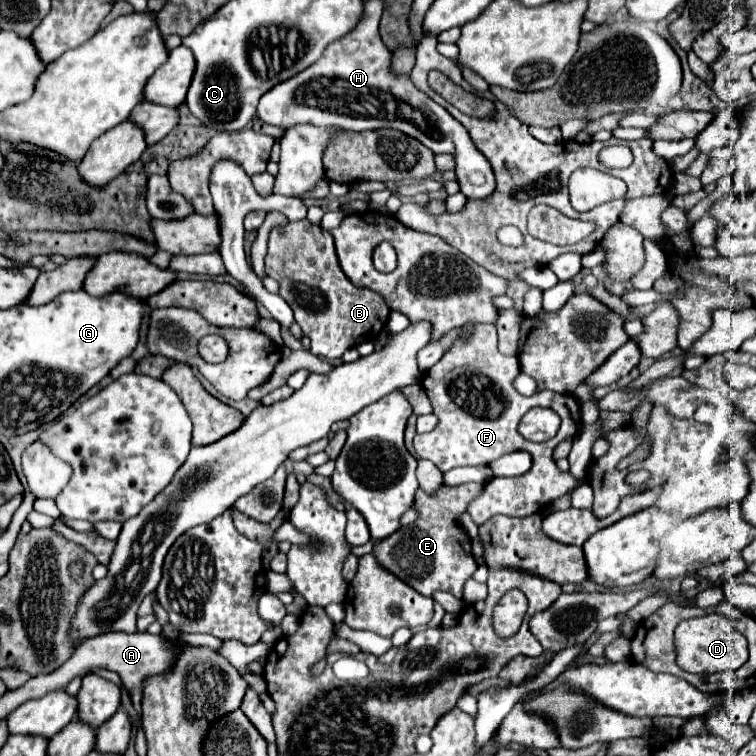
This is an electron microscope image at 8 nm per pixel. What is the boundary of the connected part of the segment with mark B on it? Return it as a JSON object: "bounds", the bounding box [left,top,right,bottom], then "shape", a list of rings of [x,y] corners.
{"bounds":[266,218,388,360],"shape":[[[306,218],[298,222],[288,222],[286,226],[274,228],[270,232],[268,240],[268,254],[266,254],[266,274],[274,278],[280,286],[278,294],[288,302],[288,306],[294,310],[294,320],[300,324],[302,332],[310,336],[310,352],[324,360],[338,360],[348,348],[356,348],[362,342],[372,342],[378,338],[378,334],[384,330],[388,322],[388,306],[384,304],[384,298],[380,294],[368,290],[368,288],[356,288],[340,270],[340,264],[336,260],[334,240],[332,236],[322,230],[320,226],[310,224]]]}

